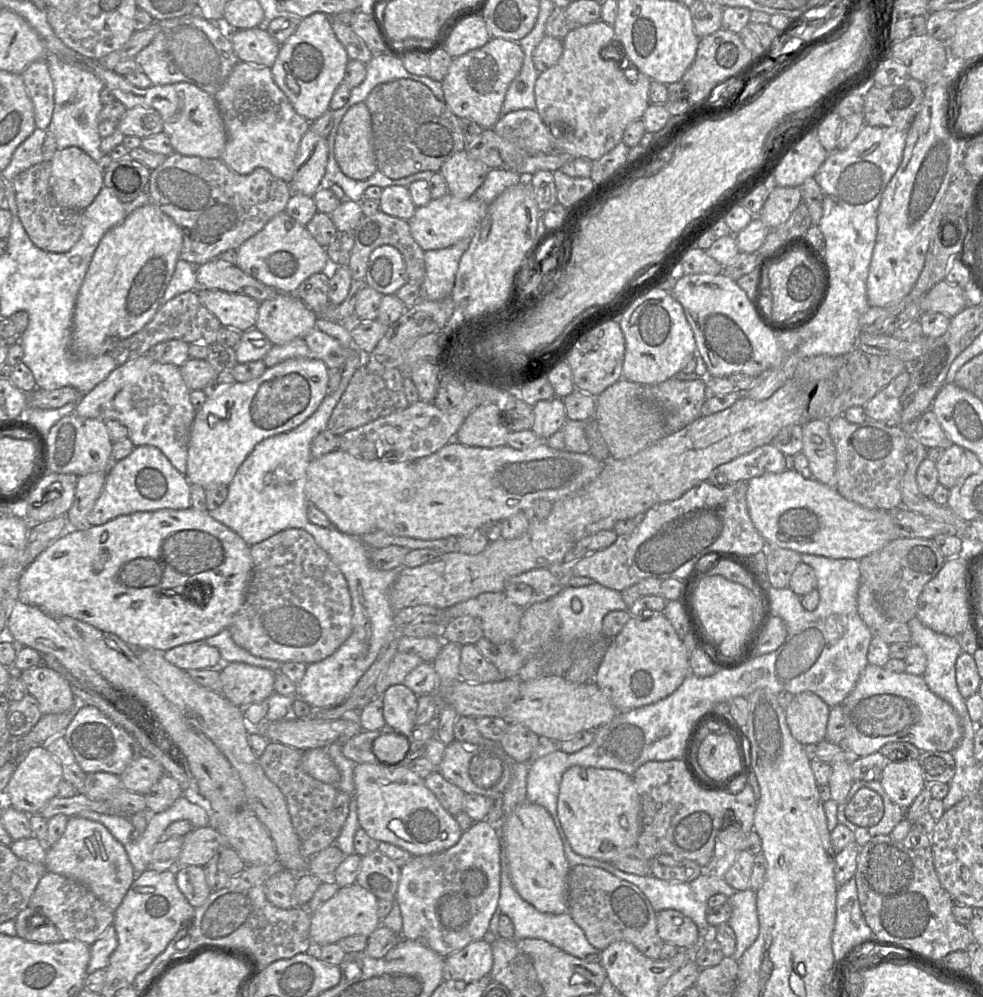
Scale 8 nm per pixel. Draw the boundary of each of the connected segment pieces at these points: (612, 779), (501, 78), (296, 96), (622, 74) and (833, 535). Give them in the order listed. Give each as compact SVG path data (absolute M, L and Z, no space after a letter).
M574 765L562 775L557 814L576 854L611 863L619 853L637 844L642 804L632 776L616 769Z
M491 38L484 46L453 58L441 81L445 103L459 118L469 118L482 129L492 129L501 117L507 89L519 74L524 53L518 42Z
M317 12L302 18L295 32L280 46L278 56L271 67L275 83L285 93L294 110L309 122L330 110L330 101L337 87L343 83L349 56L332 28L332 18Z
M602 20L570 30L562 39L563 53L559 61L540 73L535 83L536 111L556 139L556 149L561 149L574 158L599 160L622 142L627 126L635 120L641 120L650 104L651 78L640 72L636 66L630 65L626 57L622 58L614 37L613 26Z
M786 469L780 473L766 473L753 477L747 482L746 501L749 515L756 529L766 540L766 544L775 544L800 554L859 560L898 538L898 531L889 510L867 509L845 499L836 488L831 488L815 478L805 478L795 469Z

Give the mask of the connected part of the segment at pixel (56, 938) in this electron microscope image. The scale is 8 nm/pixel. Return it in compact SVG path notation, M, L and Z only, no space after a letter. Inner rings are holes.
M31 907L23 909L15 918L16 936L32 943L58 943L63 940L59 929L49 920L35 915Z

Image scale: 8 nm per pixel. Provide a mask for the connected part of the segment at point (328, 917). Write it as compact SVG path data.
M353 883L339 888L337 893L311 913L310 935L314 946L338 943L348 936L369 936L382 923L378 915L378 898L360 886Z

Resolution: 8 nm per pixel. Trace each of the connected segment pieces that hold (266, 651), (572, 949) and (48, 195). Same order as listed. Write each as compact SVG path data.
M289 528L250 546L253 570L246 599L228 630L236 645L254 656L311 664L332 655L352 633L352 601L347 581L329 555L303 529Z
M502 842L500 852L500 896L498 909L501 914L505 914L511 919L514 925L514 936L512 939L515 941L524 938L542 939L580 959L584 959L589 954L601 953L600 950L589 943L583 930L575 923L569 912L557 915L539 912L518 894L509 876L507 856Z
M43 161L20 173L12 181L19 219L30 240L38 248L52 253L66 253L82 234L82 211L61 207L50 187L51 161Z

